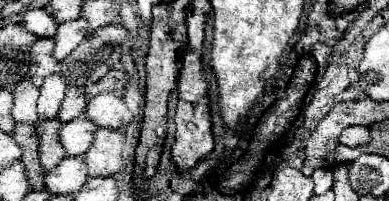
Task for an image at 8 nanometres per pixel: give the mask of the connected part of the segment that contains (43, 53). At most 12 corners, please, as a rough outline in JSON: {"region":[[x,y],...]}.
{"region":[[37,39],[31,47],[27,79],[41,87],[59,69],[53,61],[53,39]]}

